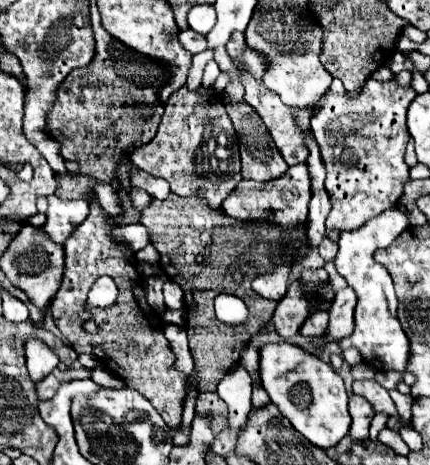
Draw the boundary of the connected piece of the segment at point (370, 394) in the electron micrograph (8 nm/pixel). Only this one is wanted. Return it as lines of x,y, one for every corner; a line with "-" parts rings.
372,379
372,381
354,381
352,391
354,391
354,395
364,397
364,399
374,407
376,413
382,411
382,413
386,413
386,415
390,415
390,417
396,417
402,425
412,427
410,421
404,421
402,417
398,417
398,411
394,409
394,403
392,403
388,391
386,391
382,385
378,385
374,379

